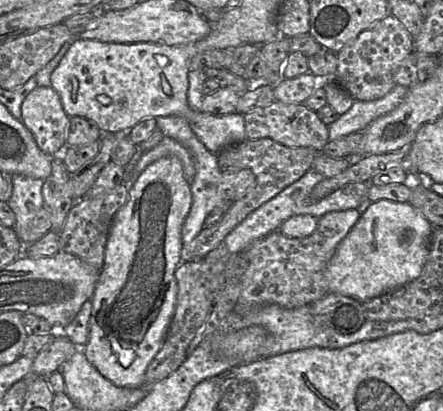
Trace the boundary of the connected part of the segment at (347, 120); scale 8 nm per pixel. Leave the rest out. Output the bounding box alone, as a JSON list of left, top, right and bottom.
[328,84,408,140]

